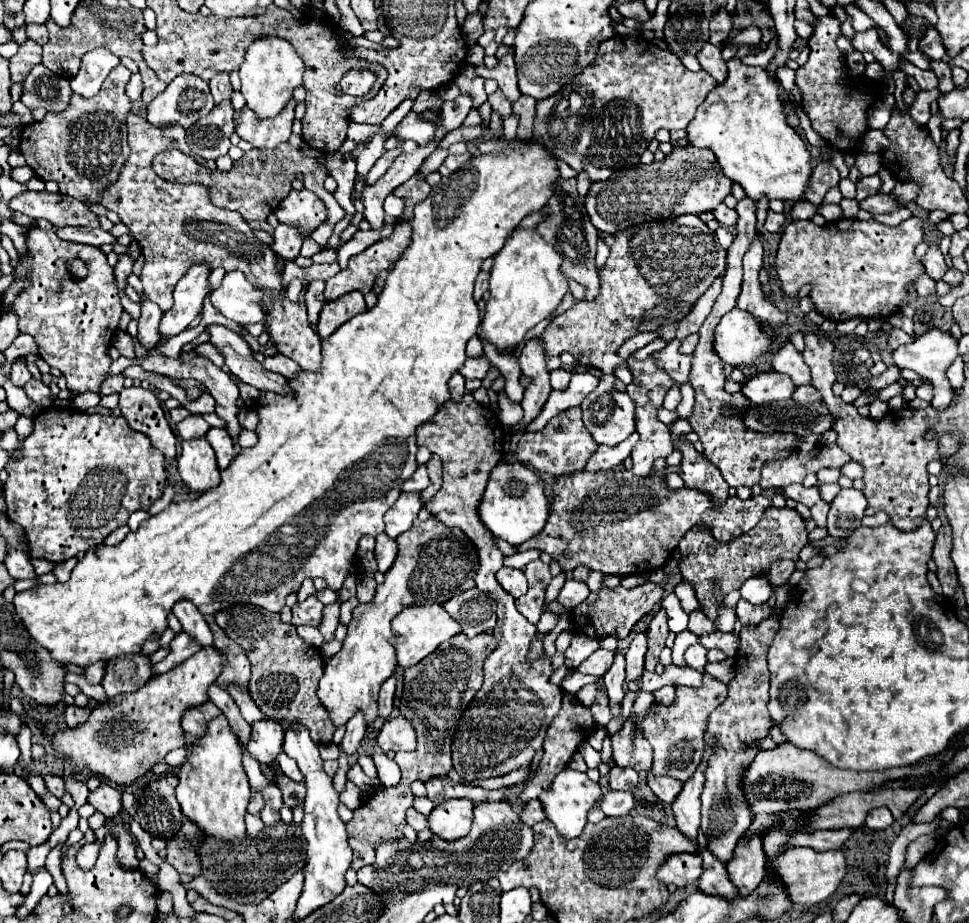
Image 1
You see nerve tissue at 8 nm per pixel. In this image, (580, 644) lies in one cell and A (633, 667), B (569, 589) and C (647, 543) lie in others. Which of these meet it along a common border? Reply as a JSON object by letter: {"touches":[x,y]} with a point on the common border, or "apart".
{"A":"apart","B":"apart","C":"apart"}

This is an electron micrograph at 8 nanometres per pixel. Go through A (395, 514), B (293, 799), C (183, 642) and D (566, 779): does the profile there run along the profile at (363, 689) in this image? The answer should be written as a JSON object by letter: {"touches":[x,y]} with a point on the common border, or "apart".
{"A":{"touches":[408,529]},"B":"apart","C":"apart","D":"apart"}

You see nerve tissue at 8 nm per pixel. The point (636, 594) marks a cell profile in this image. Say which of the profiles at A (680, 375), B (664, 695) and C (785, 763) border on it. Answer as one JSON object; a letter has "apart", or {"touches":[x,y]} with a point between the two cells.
{"A":"apart","B":"apart","C":"apart"}

